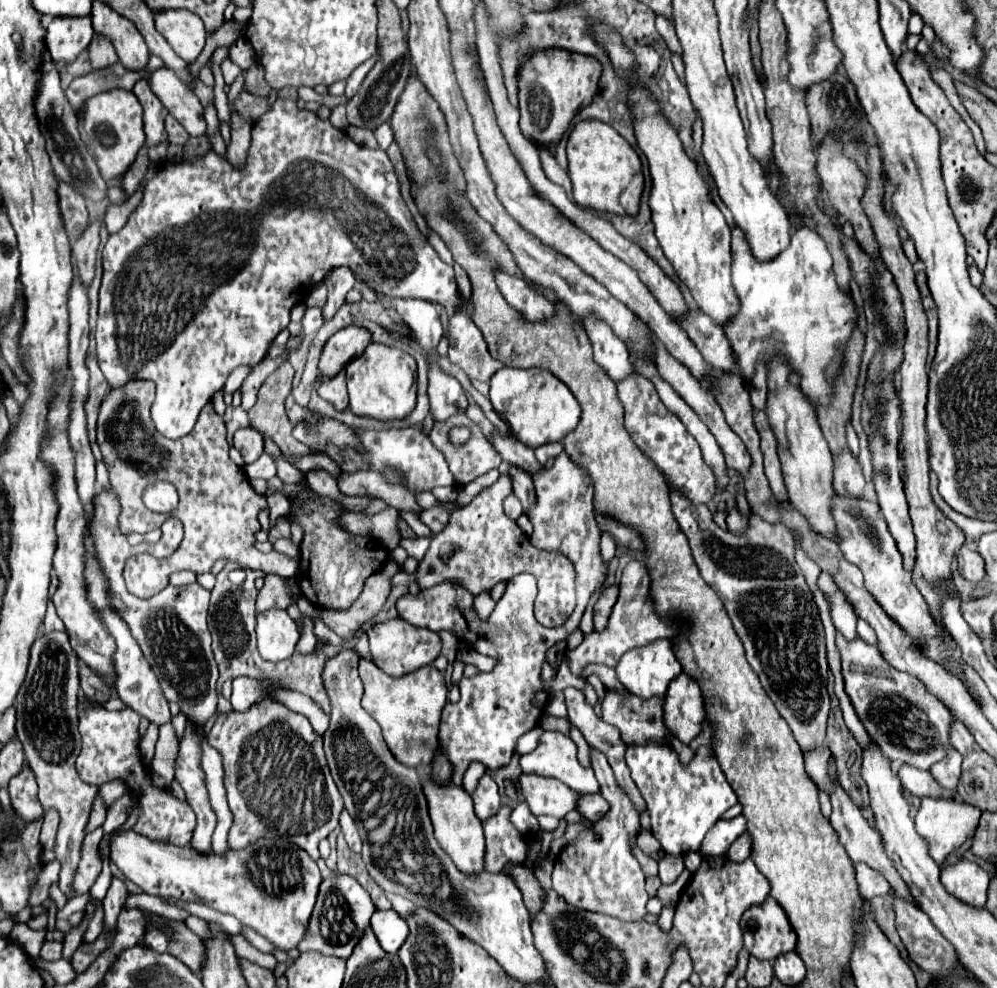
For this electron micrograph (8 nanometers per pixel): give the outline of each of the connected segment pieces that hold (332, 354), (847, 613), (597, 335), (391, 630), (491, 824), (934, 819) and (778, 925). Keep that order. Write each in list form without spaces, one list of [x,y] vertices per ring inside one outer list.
[[[347,326],[341,328],[337,334],[333,334],[321,354],[319,370],[325,376],[335,376],[339,374],[353,358],[363,354],[363,350],[371,344],[371,332],[359,326]]]
[[[821,572],[817,580],[817,588],[825,594],[829,602],[829,614],[835,624],[835,630],[839,630],[847,640],[855,640],[857,638],[857,614],[853,606],[847,602],[847,596],[835,584],[833,576],[829,572]]]
[[[589,314],[583,318],[583,328],[593,344],[595,362],[605,368],[605,372],[619,382],[619,378],[627,378],[627,374],[633,374],[633,366],[629,362],[627,346],[623,340],[619,340],[613,330],[603,322],[599,316]]]
[[[401,618],[373,624],[367,630],[367,636],[369,636],[371,658],[373,658],[375,666],[379,666],[383,672],[387,672],[391,676],[407,674],[421,666],[429,666],[441,654],[441,638],[437,632],[431,632],[427,628],[417,628]]]
[[[501,806],[495,816],[491,816],[487,822],[483,822],[485,830],[485,870],[487,872],[501,872],[505,864],[523,864],[529,854],[529,840],[531,836],[519,832],[509,816],[513,808]]]
[[[923,800],[921,808],[915,816],[915,830],[929,842],[929,854],[931,858],[941,864],[943,858],[955,850],[955,846],[961,846],[971,832],[975,832],[977,822],[979,822],[981,810],[975,806],[967,806],[965,802],[955,802],[955,800]]]
[[[767,898],[763,906],[753,906],[741,918],[745,948],[759,960],[775,960],[795,950],[797,934],[791,928],[785,910],[775,898]]]

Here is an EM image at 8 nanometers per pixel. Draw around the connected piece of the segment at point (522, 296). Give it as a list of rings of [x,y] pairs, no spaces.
[[[495,272],[495,278],[497,278],[497,286],[499,286],[503,298],[515,310],[519,310],[527,320],[535,322],[535,320],[547,320],[547,318],[555,316],[553,304],[547,298],[543,298],[539,292],[531,290],[525,280],[507,276],[503,272]]]

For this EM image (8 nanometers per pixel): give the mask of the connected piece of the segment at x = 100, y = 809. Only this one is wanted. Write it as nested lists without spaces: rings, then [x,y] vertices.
[[[95,796],[93,808],[91,808],[91,818],[89,818],[89,824],[87,824],[87,832],[91,832],[97,826],[101,826],[105,822],[105,814],[107,814],[107,806],[105,806],[103,798],[101,796]]]

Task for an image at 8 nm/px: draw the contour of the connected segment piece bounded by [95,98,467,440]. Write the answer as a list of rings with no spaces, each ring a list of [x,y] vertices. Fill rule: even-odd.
[[[277,98],[271,112],[265,112],[259,120],[253,122],[251,128],[251,146],[247,154],[245,166],[233,166],[225,156],[219,156],[215,150],[209,150],[205,156],[197,156],[193,160],[181,162],[165,162],[155,178],[145,184],[143,200],[129,216],[127,224],[117,232],[111,234],[105,248],[103,248],[103,280],[99,290],[99,320],[95,330],[97,340],[97,354],[99,366],[109,382],[109,388],[123,388],[131,380],[149,378],[157,384],[157,396],[153,402],[153,424],[157,432],[165,438],[177,440],[187,436],[201,412],[201,408],[213,398],[217,390],[223,388],[225,380],[237,366],[257,366],[269,352],[273,338],[287,328],[289,312],[295,304],[303,302],[309,292],[337,266],[347,266],[355,272],[355,276],[373,288],[377,294],[391,296],[391,298],[423,298],[443,306],[449,314],[455,314],[465,300],[457,294],[457,284],[453,276],[453,268],[441,262],[437,252],[425,242],[421,236],[401,192],[399,182],[393,170],[389,156],[383,150],[369,150],[357,146],[345,130],[335,128],[329,120],[319,120],[315,112],[301,110],[295,100],[291,98]],[[321,154],[329,156],[331,162],[321,162]],[[147,248],[159,250],[159,260],[165,270],[147,270]]]

